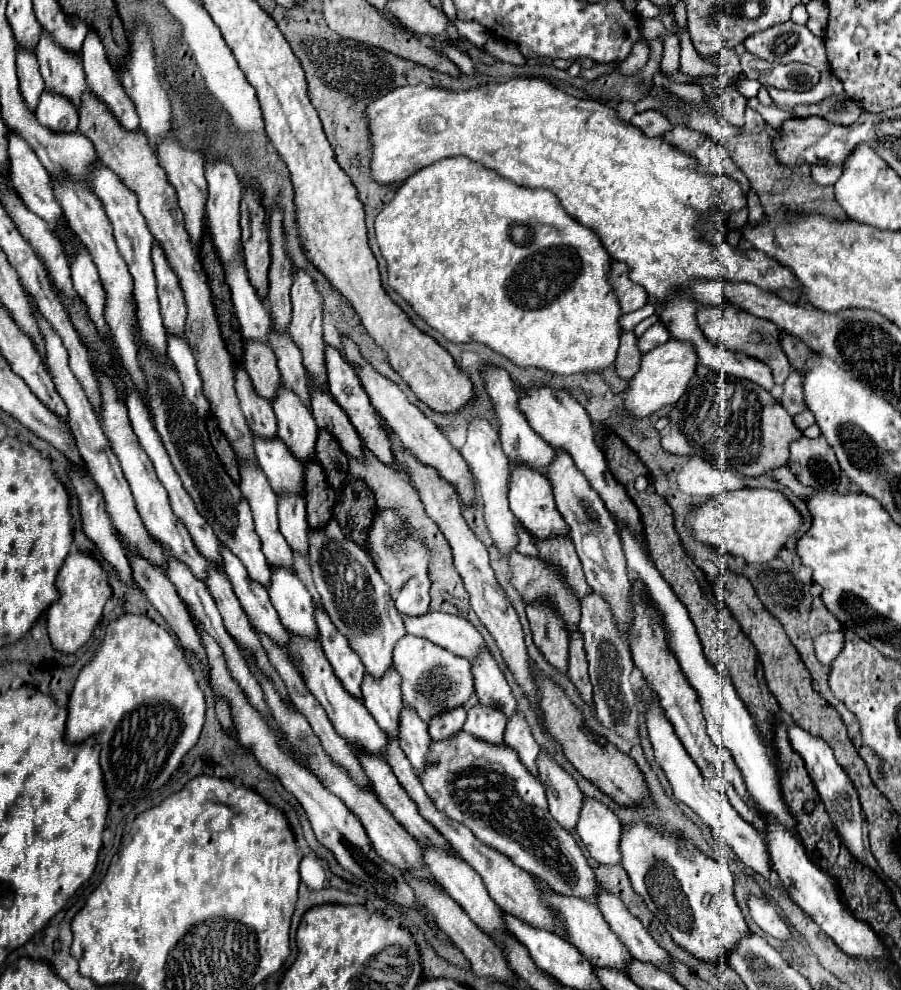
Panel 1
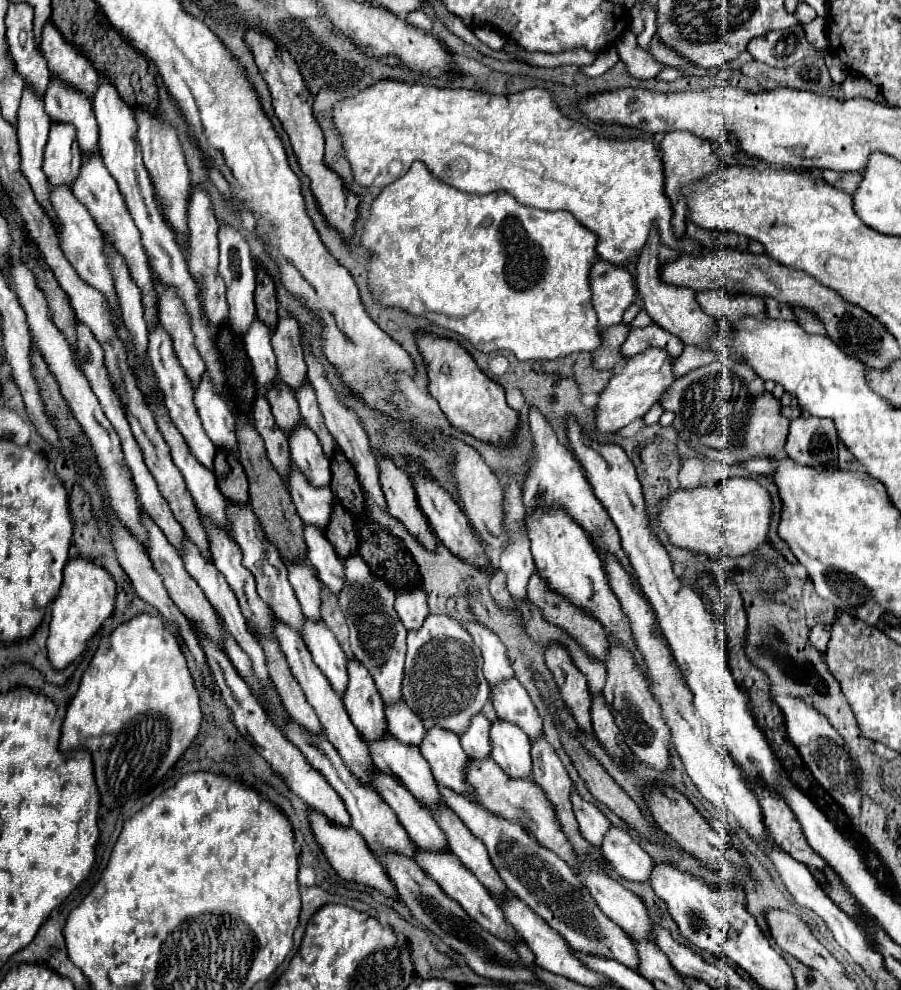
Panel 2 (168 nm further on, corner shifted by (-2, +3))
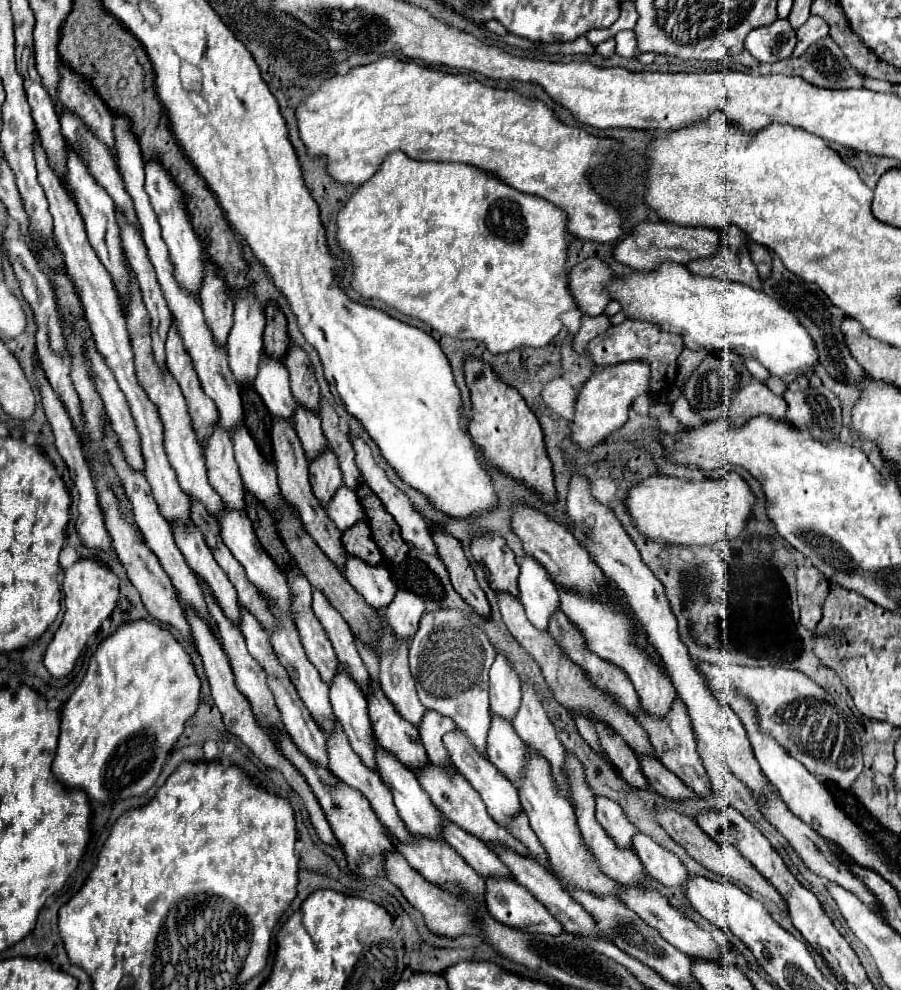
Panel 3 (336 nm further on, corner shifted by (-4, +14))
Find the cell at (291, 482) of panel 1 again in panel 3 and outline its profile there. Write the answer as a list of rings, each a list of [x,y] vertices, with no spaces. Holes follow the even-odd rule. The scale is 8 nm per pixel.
[[[340,486],[334,496],[328,500],[328,504],[324,506],[326,510],[326,516],[334,522],[334,526],[338,530],[346,530],[350,528],[354,522],[358,520],[366,520],[364,516],[364,510],[360,506],[360,500],[356,496],[354,490],[346,488],[346,486]]]

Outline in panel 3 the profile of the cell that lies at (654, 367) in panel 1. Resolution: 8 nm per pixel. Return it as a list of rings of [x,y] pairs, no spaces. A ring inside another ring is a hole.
[[[630,360],[620,362],[616,366],[608,366],[606,370],[596,372],[580,390],[576,400],[576,414],[572,424],[572,440],[582,448],[592,448],[616,428],[622,428],[628,420],[628,410],[632,402],[648,392],[650,382],[650,366],[648,362]]]

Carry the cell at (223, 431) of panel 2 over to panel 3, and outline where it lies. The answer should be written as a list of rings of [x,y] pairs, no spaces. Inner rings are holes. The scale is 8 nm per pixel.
[[[242,424],[230,432],[230,438],[234,444],[234,458],[238,462],[244,486],[252,494],[256,494],[256,498],[262,500],[262,504],[268,506],[268,510],[276,510],[276,504],[280,504],[278,498],[282,496],[274,464],[264,460],[264,456],[258,452],[254,440]]]

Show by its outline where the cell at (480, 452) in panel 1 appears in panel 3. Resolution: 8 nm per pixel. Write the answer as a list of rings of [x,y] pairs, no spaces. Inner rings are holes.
[[[524,556],[518,566],[520,574],[516,598],[522,602],[528,620],[536,628],[546,630],[550,614],[560,606],[556,584],[552,582],[546,568],[530,556]]]

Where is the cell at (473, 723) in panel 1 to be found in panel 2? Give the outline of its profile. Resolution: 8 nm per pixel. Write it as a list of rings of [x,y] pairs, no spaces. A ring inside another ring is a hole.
[[[506,721],[492,723],[492,759],[504,769],[512,779],[530,779],[532,777],[532,755],[530,741],[524,737],[516,725]]]

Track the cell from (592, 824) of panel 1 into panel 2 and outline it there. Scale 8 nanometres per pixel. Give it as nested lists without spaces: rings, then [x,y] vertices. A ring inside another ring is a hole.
[[[610,827],[602,845],[604,857],[616,873],[628,881],[646,883],[652,873],[654,859],[632,839],[632,835],[620,827]]]

